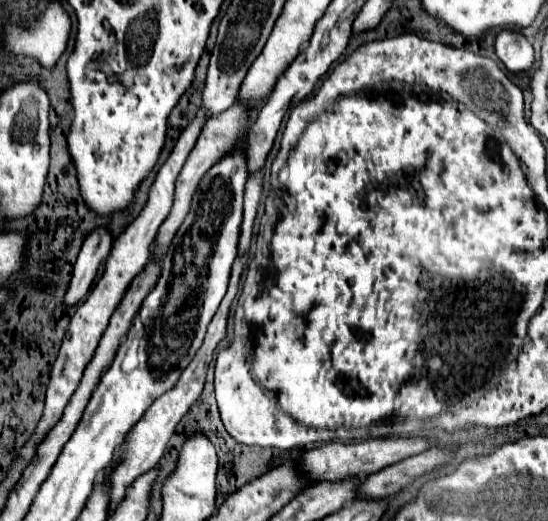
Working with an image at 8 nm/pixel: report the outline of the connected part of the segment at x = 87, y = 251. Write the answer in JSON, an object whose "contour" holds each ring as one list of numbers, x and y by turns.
{"contour":[[106,227,96,229,88,235,88,239,82,245,82,251,74,263,72,279,64,295,64,305,72,307,78,301,84,299,84,295,90,291,90,285,94,281,94,275,98,271,98,265,102,259,108,257,112,247,112,237]]}

